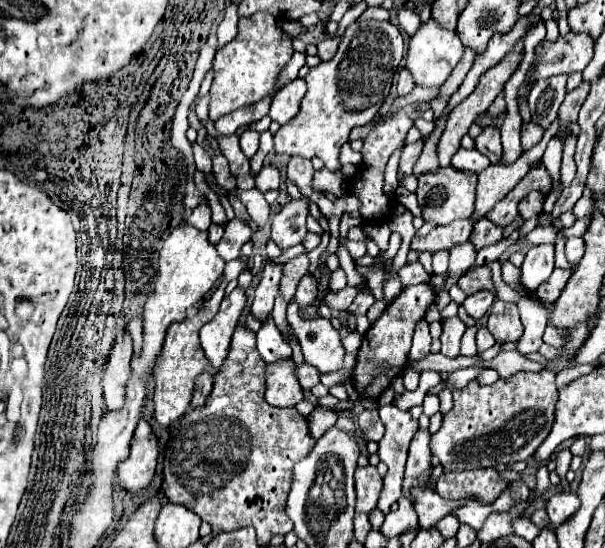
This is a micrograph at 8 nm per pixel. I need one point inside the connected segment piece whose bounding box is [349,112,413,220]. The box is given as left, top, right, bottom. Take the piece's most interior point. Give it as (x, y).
(388, 135)

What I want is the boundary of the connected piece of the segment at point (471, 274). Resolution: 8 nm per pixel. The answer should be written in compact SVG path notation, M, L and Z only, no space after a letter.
M473 266L469 268L457 282L457 286L465 294L475 294L477 290L495 290L493 280L491 280L491 270L489 266Z

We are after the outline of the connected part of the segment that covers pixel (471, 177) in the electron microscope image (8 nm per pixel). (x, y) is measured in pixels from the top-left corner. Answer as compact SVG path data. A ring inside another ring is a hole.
M453 166L439 168L433 174L419 176L417 198L419 198L421 212L423 212L423 220L425 222L433 220L437 226L447 226L453 220L469 218L473 214L473 206L475 206L475 190L477 190L477 174L457 170Z

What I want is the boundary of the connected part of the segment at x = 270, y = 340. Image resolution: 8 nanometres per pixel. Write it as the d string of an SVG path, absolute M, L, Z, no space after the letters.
M269 316L259 332L257 332L257 350L261 354L261 358L271 364L277 362L281 358L289 358L291 356L291 346L289 342L283 338L283 334L279 332L279 328L273 322L273 316Z

